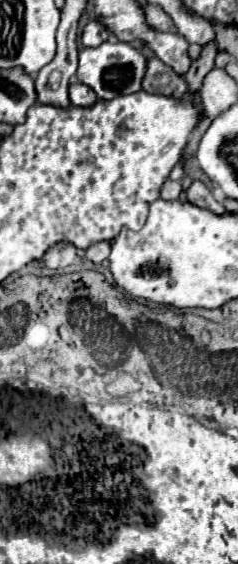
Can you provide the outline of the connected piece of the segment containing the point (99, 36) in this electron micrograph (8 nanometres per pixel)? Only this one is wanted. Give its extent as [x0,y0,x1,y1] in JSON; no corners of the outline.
[81,19,109,47]

